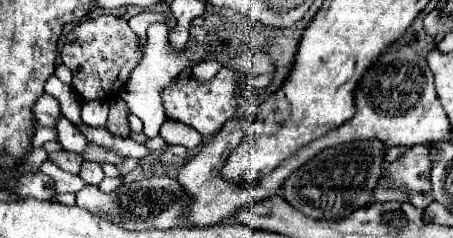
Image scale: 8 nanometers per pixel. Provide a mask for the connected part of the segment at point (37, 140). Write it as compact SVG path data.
M41 125L36 126L36 133L34 139L32 140L32 147L40 147L48 141L57 139L58 130L57 129L48 129L47 127L41 128Z

